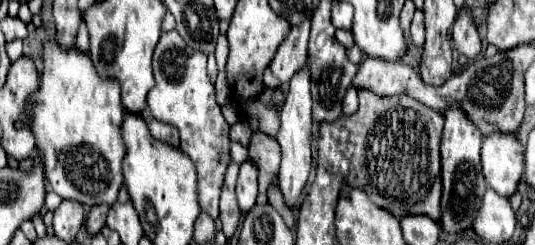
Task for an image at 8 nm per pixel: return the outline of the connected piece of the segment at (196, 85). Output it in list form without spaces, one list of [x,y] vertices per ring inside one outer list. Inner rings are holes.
[[[165,32],[155,48],[153,72],[155,86],[147,94],[147,104],[155,120],[167,122],[179,128],[181,150],[197,166],[197,194],[199,206],[209,216],[219,216],[219,194],[223,186],[225,168],[229,164],[229,124],[225,122],[221,108],[215,100],[215,88],[207,78],[207,56],[191,48],[179,32]]]

